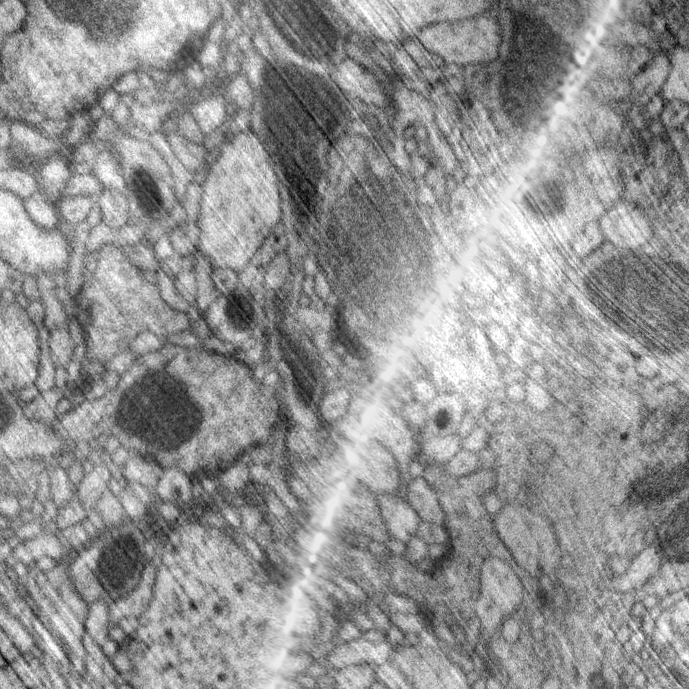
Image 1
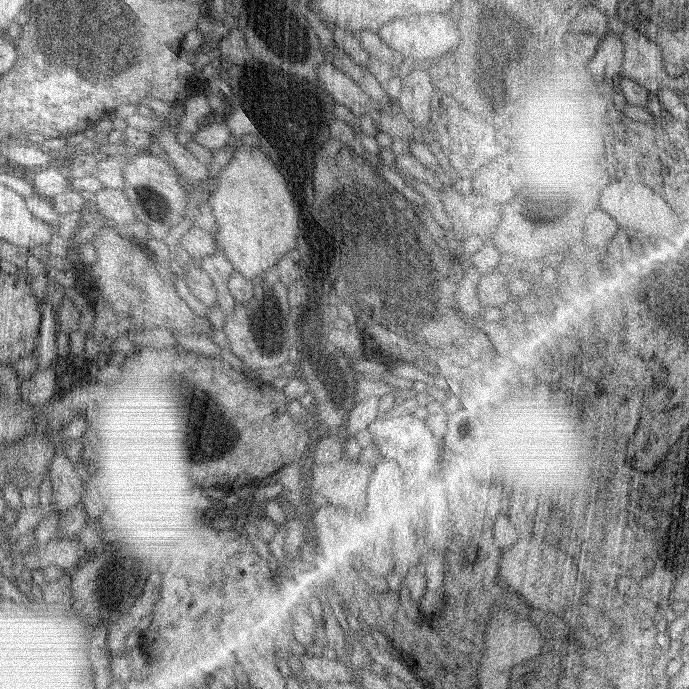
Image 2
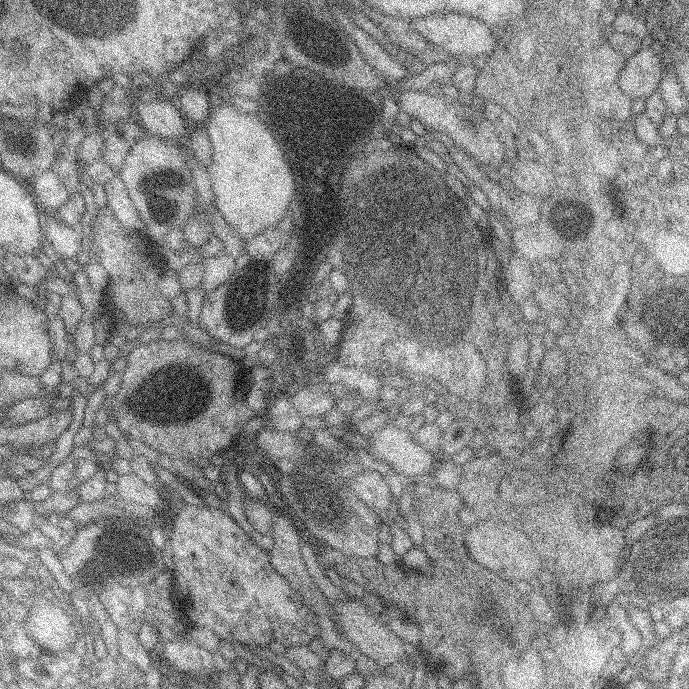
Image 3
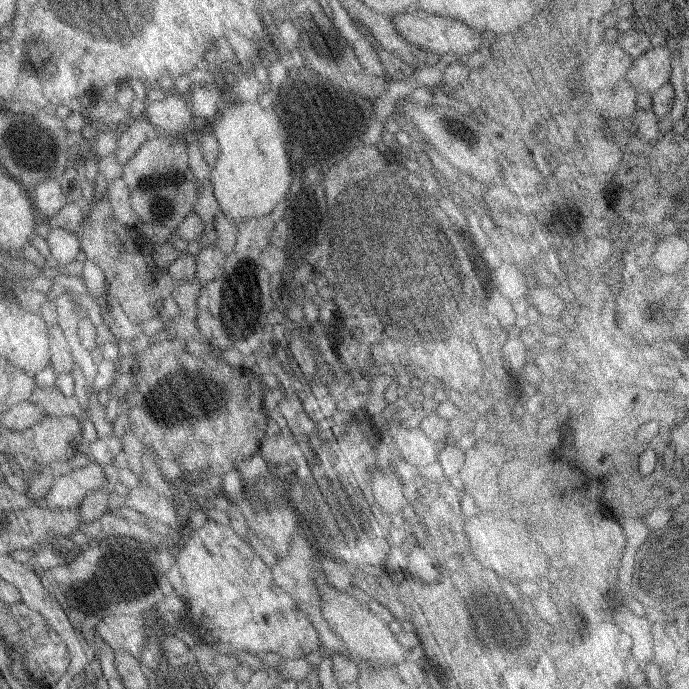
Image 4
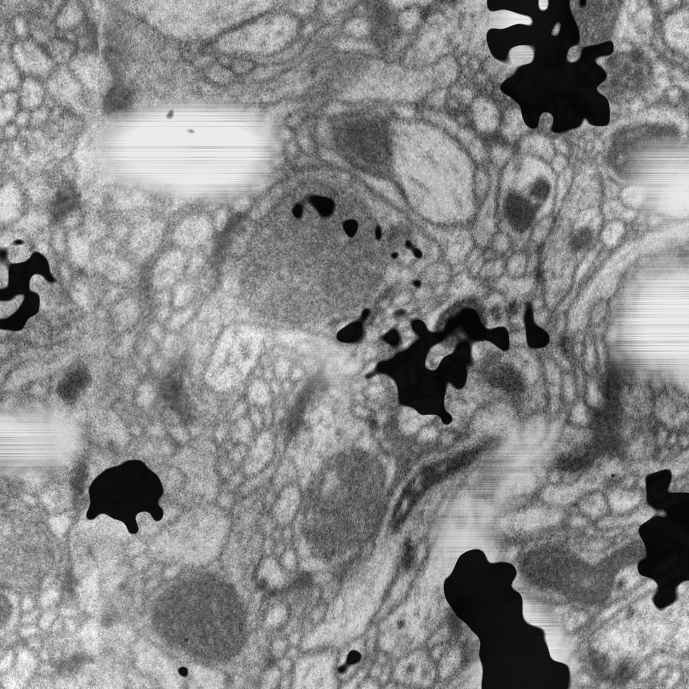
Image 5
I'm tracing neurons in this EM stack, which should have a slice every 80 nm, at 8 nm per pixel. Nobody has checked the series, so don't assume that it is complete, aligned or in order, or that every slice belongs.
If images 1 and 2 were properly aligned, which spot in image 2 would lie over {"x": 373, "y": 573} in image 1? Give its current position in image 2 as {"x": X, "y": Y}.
{"x": 362, "y": 600}

